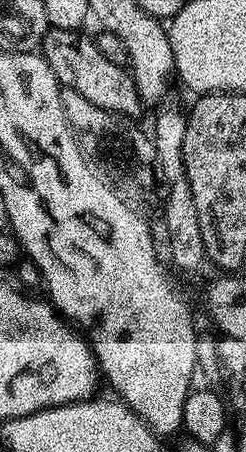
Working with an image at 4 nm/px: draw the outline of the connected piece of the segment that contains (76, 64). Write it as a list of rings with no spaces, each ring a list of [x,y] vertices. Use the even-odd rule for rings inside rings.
[[[49,29],[44,35],[42,53],[46,64],[50,64],[50,72],[54,72],[63,89],[86,96],[90,104],[98,104],[98,108],[107,110],[109,114],[136,116],[142,109],[132,71],[106,60],[106,56],[102,56],[102,52],[96,47],[95,41],[91,37],[87,38],[84,32]]]

